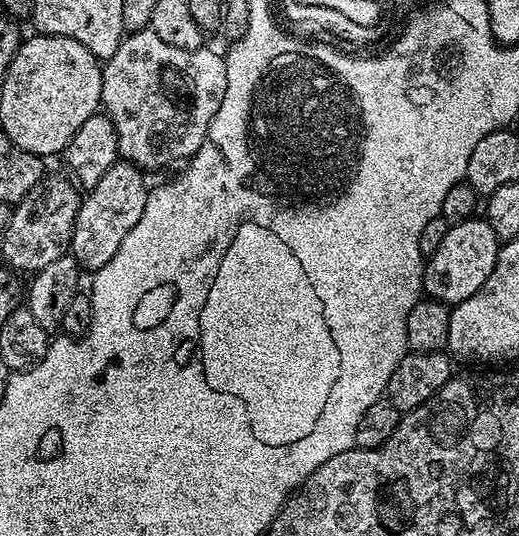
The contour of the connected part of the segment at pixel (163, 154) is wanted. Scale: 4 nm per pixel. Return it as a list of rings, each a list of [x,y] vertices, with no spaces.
[[[150,28],[127,34],[111,58],[102,63],[101,106],[108,120],[117,128],[119,157],[131,162],[144,172],[171,166],[174,162],[189,160],[203,143],[208,141],[209,124],[221,108],[227,83],[227,59],[222,53],[214,54],[210,48],[186,50],[165,44],[157,32]]]

